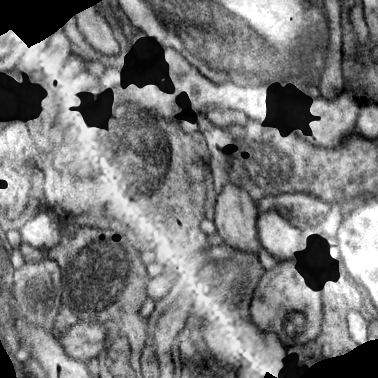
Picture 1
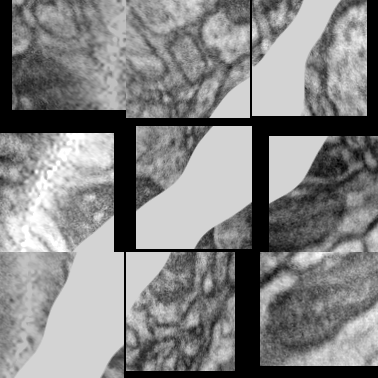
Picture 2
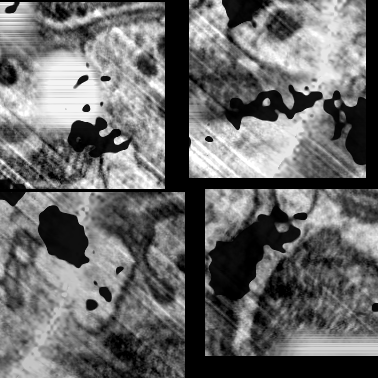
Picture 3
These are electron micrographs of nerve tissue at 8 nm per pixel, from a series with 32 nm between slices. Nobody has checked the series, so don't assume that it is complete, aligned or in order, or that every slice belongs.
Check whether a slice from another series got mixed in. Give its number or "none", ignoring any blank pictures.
3

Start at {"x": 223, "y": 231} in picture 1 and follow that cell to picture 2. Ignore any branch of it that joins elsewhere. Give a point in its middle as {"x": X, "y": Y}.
{"x": 208, "y": 94}

